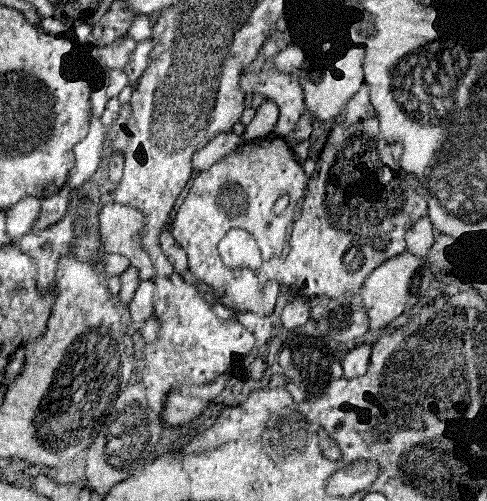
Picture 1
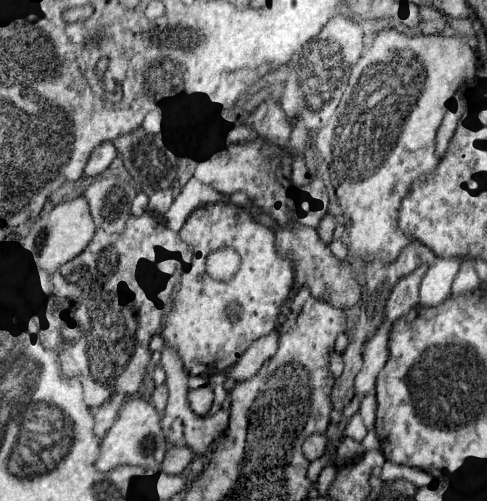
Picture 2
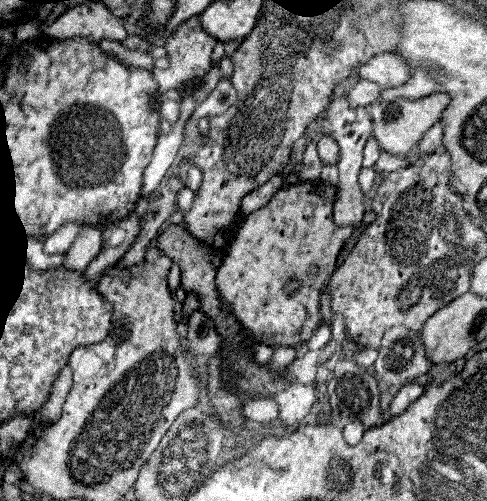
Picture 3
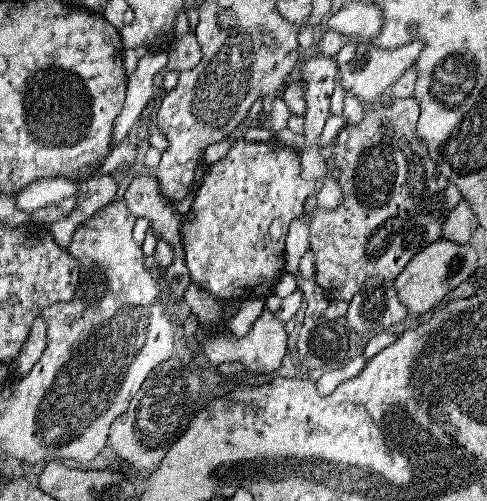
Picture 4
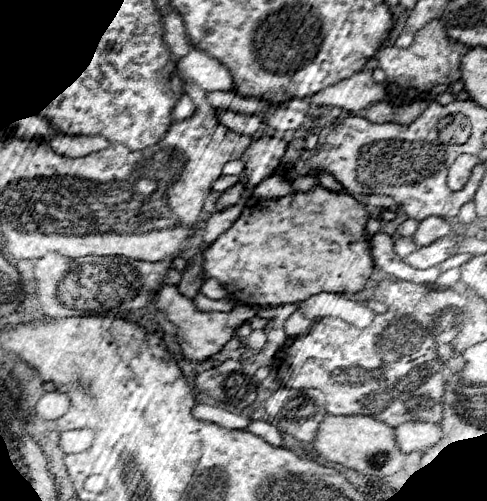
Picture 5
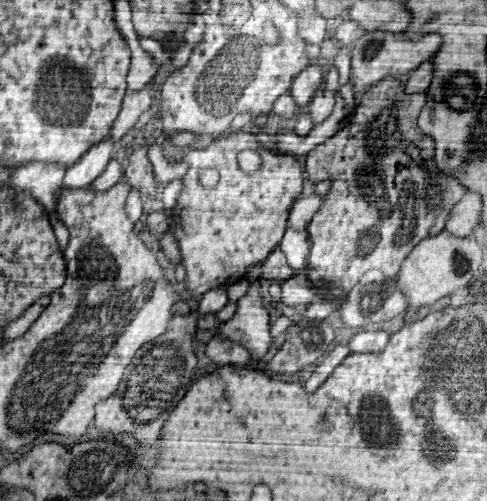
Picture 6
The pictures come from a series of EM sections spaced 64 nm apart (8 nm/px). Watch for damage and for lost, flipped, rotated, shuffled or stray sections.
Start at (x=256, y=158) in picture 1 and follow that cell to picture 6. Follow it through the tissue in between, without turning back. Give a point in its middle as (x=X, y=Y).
(x=221, y=232)

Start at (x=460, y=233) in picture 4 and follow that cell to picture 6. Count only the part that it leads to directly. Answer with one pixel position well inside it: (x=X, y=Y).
(x=464, y=216)

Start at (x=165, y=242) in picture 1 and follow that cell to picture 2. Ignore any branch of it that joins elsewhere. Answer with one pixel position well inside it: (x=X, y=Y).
(x=326, y=278)

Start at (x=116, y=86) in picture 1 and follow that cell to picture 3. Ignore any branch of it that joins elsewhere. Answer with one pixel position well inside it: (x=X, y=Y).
(x=168, y=108)

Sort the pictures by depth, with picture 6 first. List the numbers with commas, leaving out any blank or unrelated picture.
6, 5, 4, 3, 2, 1

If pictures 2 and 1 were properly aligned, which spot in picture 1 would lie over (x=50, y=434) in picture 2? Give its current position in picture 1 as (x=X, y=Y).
(x=416, y=87)

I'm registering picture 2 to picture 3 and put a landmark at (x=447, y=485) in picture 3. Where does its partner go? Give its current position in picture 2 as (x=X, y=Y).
(x=52, y=80)

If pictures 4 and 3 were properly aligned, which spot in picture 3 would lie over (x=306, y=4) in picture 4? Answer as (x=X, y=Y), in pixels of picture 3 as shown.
(x=341, y=52)

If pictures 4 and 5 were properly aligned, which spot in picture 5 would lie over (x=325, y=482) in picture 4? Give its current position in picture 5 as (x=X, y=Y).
(x=120, y=464)

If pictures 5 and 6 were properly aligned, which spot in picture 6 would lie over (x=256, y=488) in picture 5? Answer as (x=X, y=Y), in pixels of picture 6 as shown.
(x=407, y=381)

